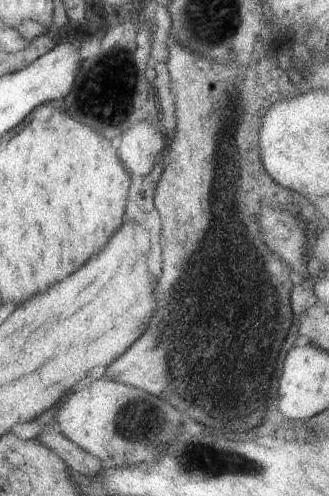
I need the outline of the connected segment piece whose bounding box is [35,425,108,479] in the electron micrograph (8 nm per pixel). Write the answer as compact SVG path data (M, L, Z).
M51 425L45 426L42 433L35 439L43 443L48 449L55 451L70 470L79 472L85 478L90 479L98 475L108 464L93 454L89 454L86 450L80 449L65 435L53 432Z

